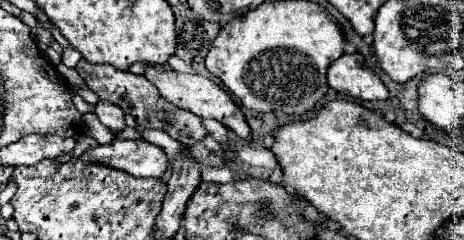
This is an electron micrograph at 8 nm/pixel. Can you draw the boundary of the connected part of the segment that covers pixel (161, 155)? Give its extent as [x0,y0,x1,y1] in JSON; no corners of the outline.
[81,139,169,179]

